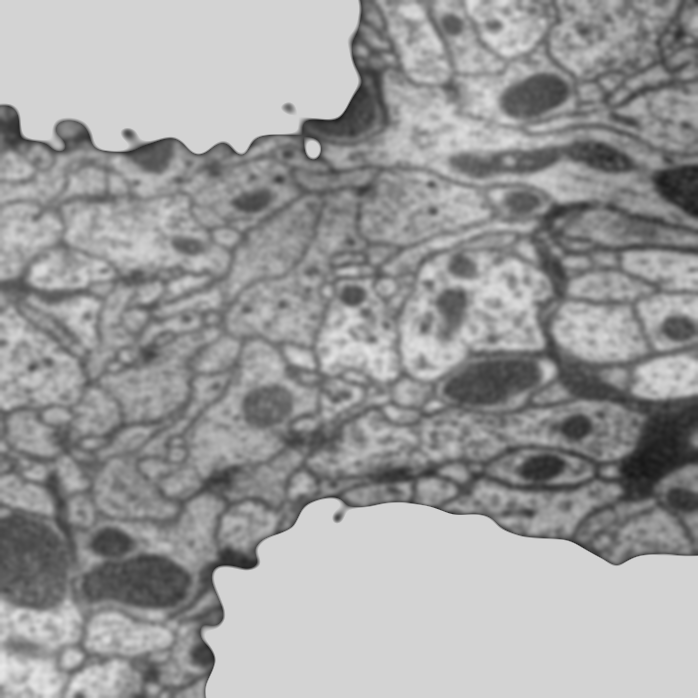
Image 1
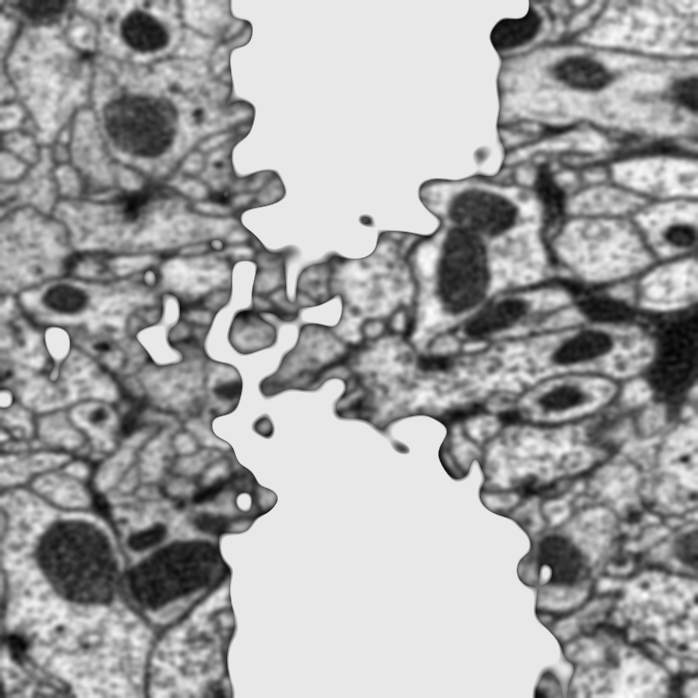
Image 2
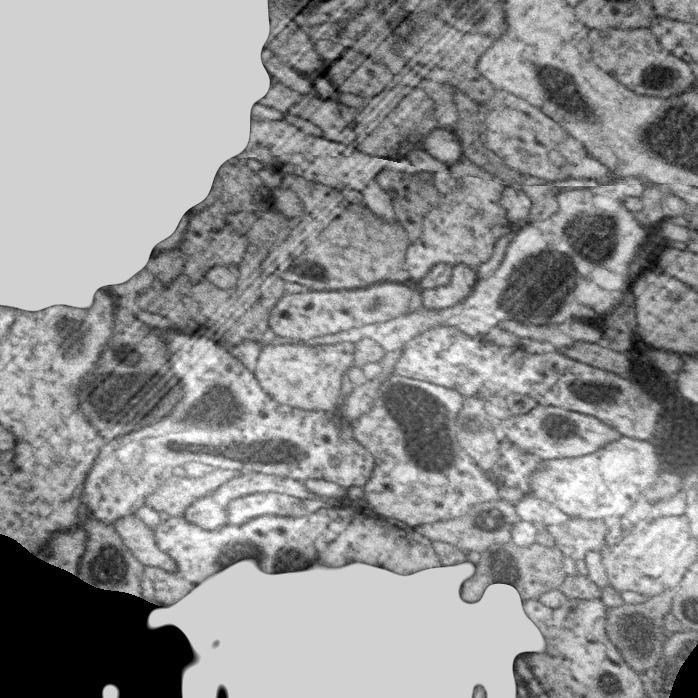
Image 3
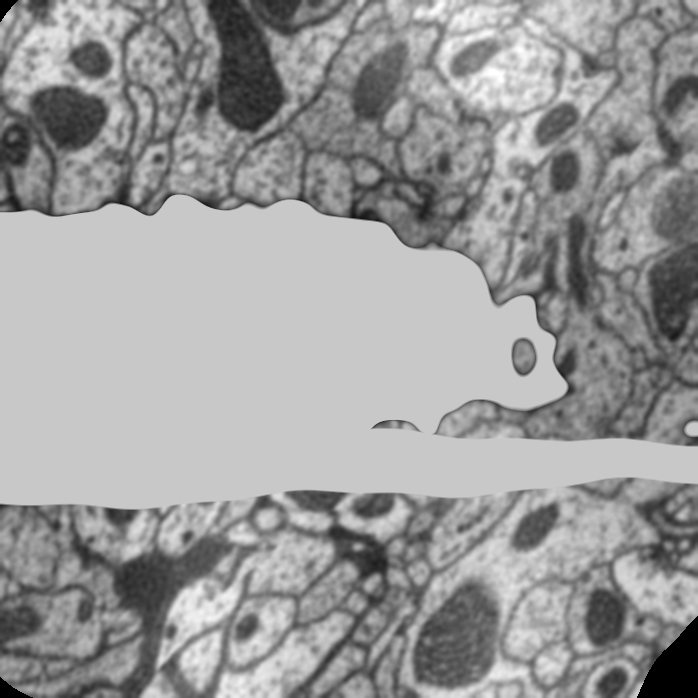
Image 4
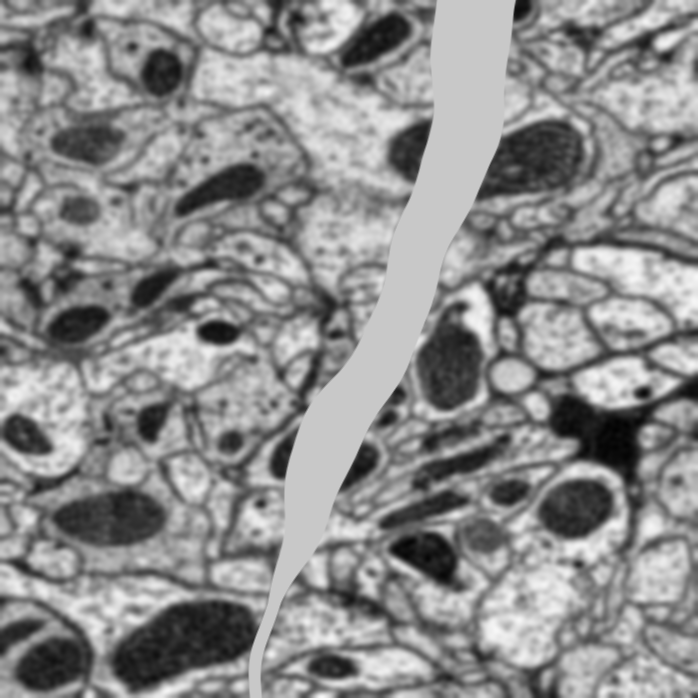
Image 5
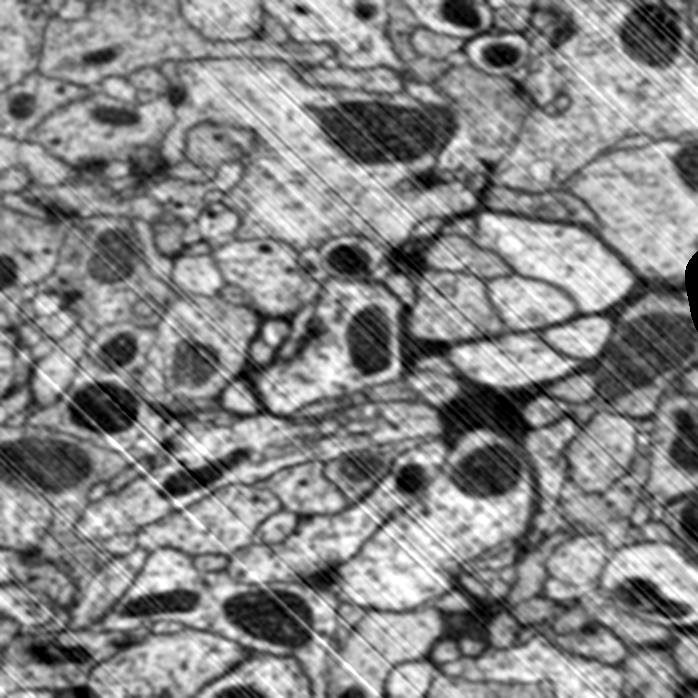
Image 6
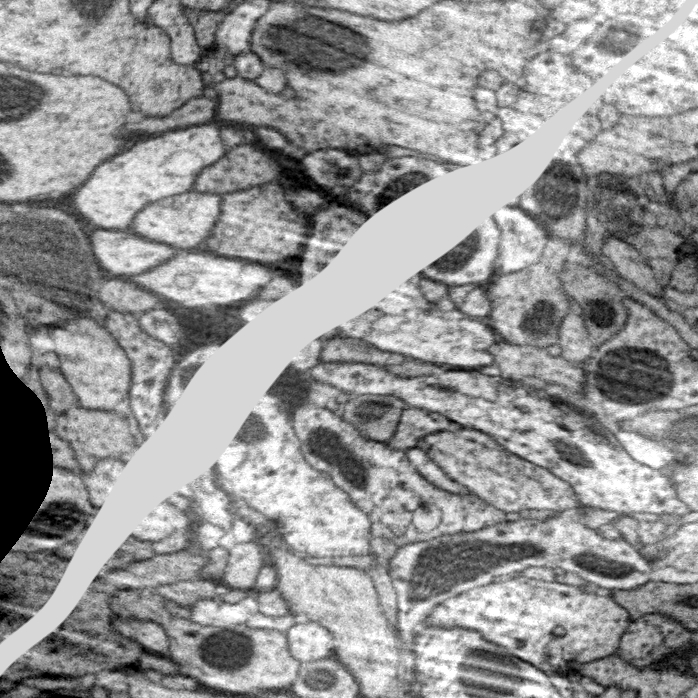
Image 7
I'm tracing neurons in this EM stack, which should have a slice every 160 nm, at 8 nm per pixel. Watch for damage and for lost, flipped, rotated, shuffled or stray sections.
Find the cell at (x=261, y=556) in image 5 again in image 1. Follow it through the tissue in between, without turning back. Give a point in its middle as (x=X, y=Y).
(x=248, y=531)

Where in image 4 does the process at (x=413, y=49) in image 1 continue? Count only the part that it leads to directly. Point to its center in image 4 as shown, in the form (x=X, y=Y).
(x=650, y=582)

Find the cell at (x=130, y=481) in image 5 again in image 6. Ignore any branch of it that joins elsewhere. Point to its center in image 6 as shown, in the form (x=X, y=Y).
(x=54, y=375)

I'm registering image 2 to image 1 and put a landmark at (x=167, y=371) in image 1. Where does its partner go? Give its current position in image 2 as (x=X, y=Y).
(x=197, y=353)

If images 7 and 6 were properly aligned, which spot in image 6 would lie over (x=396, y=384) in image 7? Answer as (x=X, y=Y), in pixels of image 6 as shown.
(x=322, y=432)

